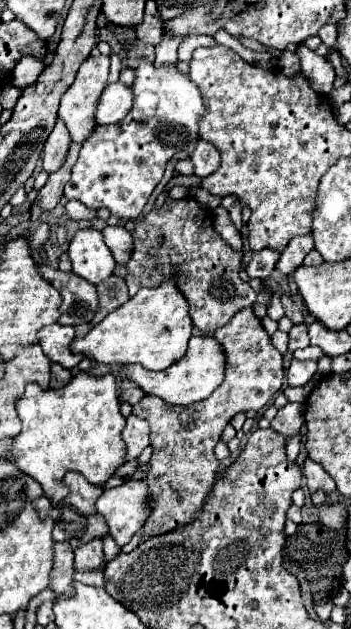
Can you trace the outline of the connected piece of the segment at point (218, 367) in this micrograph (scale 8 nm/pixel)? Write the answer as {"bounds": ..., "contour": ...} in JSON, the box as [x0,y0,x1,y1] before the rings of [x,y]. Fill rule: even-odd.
{"bounds":[118,335,224,405],"contour":[[[194,335],[188,343],[186,355],[164,371],[148,371],[142,365],[120,365],[118,377],[132,381],[146,395],[160,397],[170,405],[190,405],[206,399],[224,379],[224,353],[212,335]]]}

